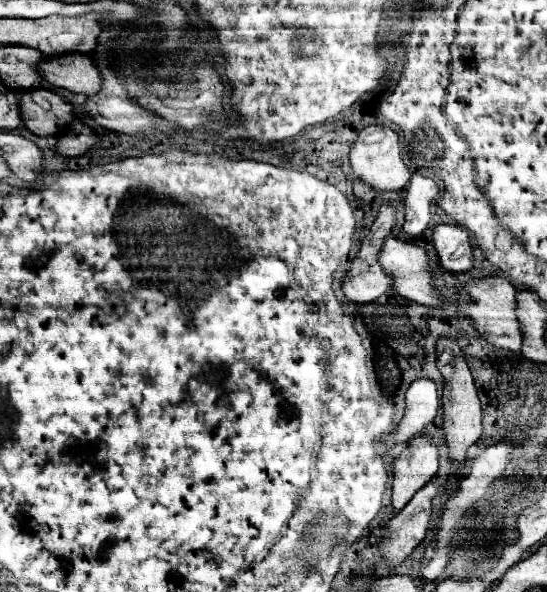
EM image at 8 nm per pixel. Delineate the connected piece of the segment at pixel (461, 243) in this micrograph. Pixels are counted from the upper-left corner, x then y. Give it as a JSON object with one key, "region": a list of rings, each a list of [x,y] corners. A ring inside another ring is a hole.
{"region":[[[443,224],[433,228],[433,242],[439,262],[449,272],[469,272],[475,266],[473,244],[469,232],[457,224]]]}

